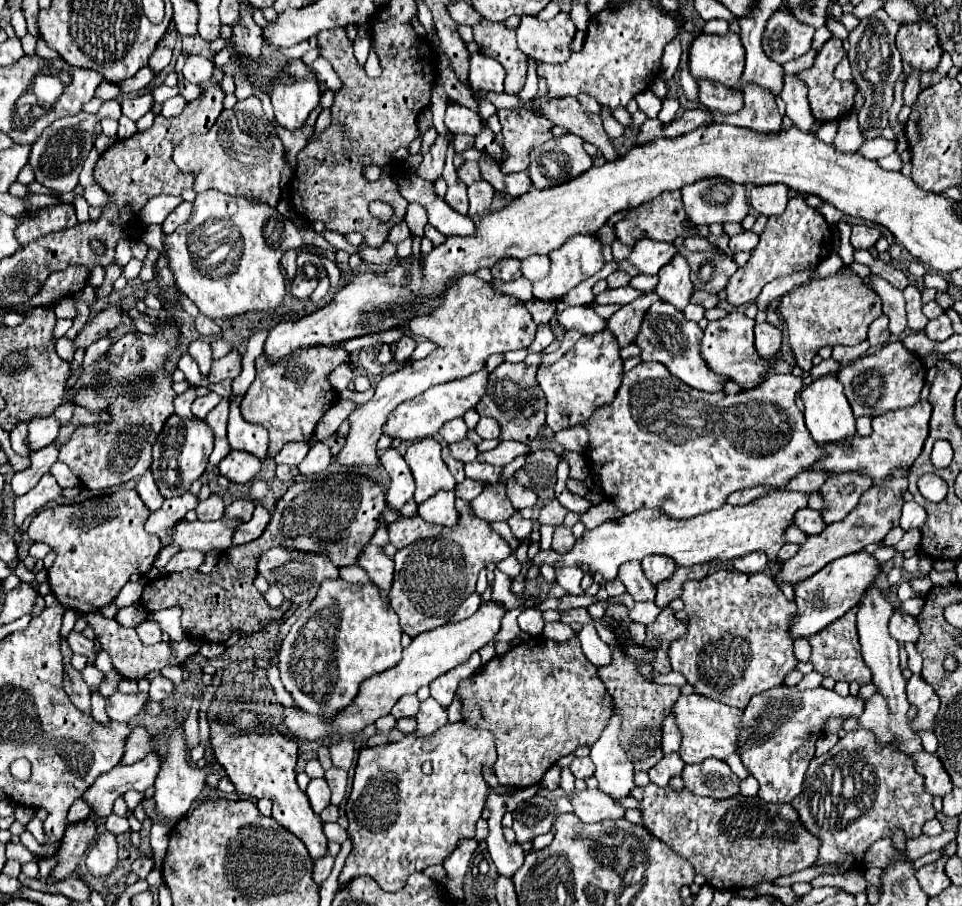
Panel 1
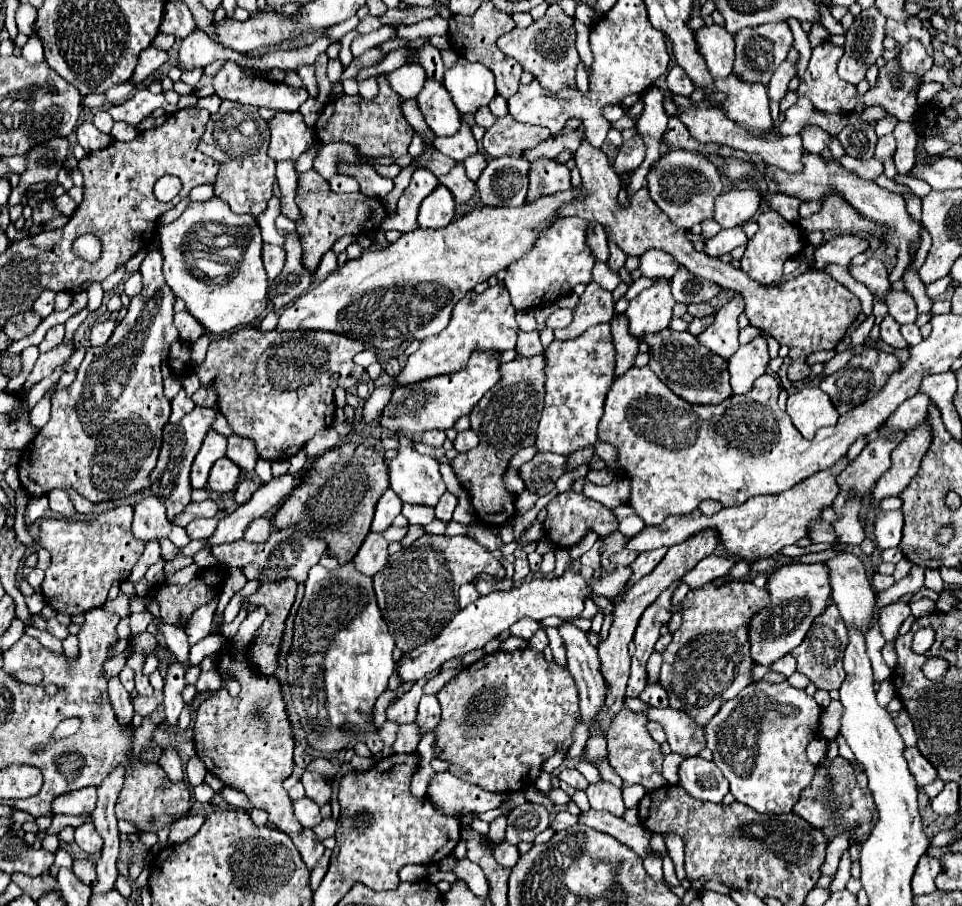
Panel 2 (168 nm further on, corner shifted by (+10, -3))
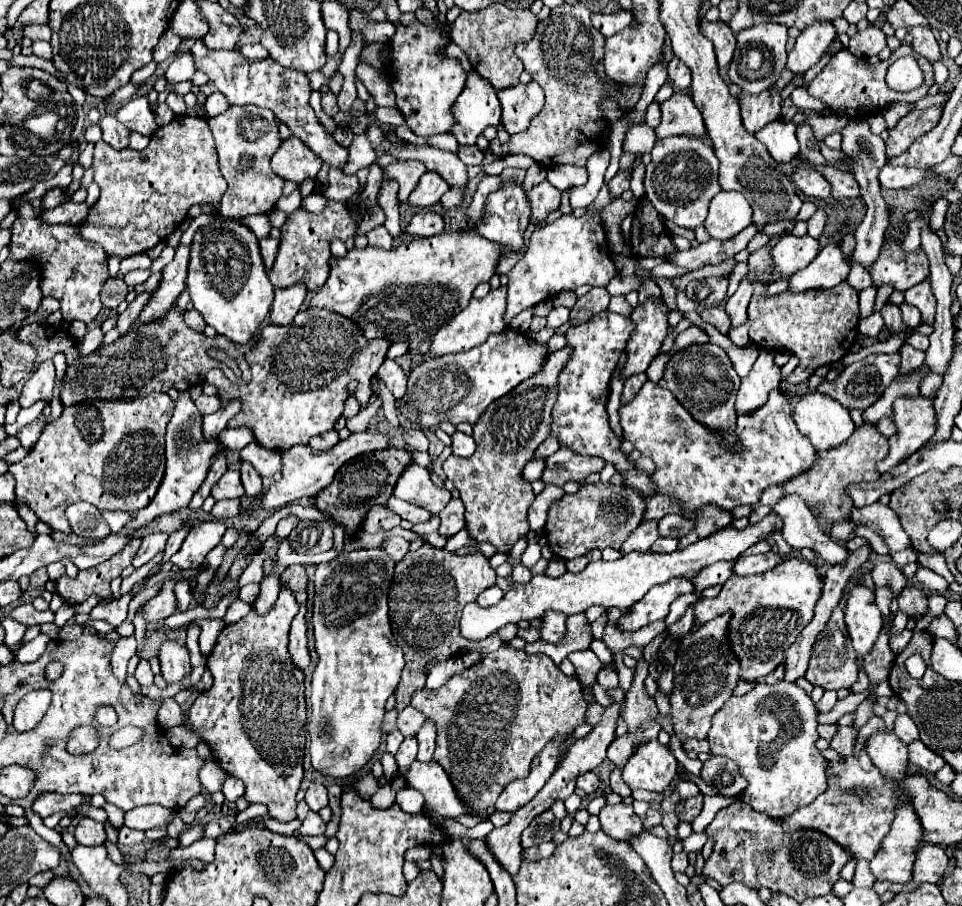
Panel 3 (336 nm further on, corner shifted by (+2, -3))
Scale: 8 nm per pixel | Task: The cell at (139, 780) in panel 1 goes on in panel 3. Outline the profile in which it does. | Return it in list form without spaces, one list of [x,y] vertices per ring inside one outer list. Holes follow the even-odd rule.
[[[42,793],[32,803],[34,813],[38,813],[42,819],[56,813],[56,811],[72,811],[76,805],[84,803],[84,795],[60,795],[60,793]]]

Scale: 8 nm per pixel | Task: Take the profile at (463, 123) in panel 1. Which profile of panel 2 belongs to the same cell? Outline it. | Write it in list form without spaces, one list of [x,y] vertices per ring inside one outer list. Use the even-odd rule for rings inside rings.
[[[426,79],[424,89],[418,93],[416,101],[436,137],[450,137],[458,133],[462,125],[460,113],[456,113],[456,105],[452,105],[452,97],[448,97],[448,91],[442,83]]]

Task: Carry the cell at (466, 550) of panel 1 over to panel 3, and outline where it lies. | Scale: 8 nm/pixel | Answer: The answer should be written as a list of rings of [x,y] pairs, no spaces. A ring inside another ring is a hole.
[[[424,543],[416,551],[408,551],[402,561],[396,563],[392,589],[388,595],[390,603],[390,625],[396,643],[402,647],[406,657],[406,667],[402,679],[396,687],[396,709],[402,711],[410,705],[410,697],[416,689],[426,685],[426,667],[430,661],[444,663],[458,653],[480,651],[492,653],[502,645],[502,639],[494,633],[482,641],[482,647],[474,641],[460,637],[460,613],[466,603],[474,603],[478,593],[492,587],[496,581],[496,571],[488,565],[488,557],[482,553],[456,555],[446,549],[436,549]]]

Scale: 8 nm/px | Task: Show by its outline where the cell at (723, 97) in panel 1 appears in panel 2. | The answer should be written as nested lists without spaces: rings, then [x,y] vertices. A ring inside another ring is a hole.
[[[674,65],[672,69],[670,69],[670,73],[668,73],[668,77],[666,77],[666,83],[668,83],[668,89],[672,91],[672,93],[680,93],[680,95],[686,95],[686,97],[690,97],[692,93],[694,93],[694,85],[692,85],[692,81],[690,81],[690,77],[678,67],[678,65]]]

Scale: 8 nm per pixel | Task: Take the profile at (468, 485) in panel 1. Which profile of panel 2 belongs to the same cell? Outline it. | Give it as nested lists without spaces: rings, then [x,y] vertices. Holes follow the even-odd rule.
[[[444,493],[436,505],[436,519],[442,519],[442,521],[450,521],[452,519],[452,511],[456,507],[458,499],[452,495],[452,493]]]

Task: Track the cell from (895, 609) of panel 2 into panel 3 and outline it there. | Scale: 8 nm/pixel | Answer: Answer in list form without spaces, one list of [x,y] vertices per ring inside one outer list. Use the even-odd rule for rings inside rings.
[[[908,585],[898,595],[898,607],[908,617],[912,617],[912,615],[926,615],[926,611],[928,611],[928,595],[920,587]]]

